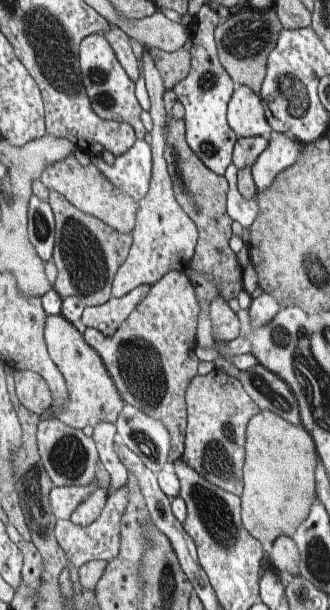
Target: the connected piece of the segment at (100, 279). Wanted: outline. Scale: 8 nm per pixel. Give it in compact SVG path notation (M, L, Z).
M49 190L48 199L55 209L55 255L58 269L54 289L60 297L78 297L85 306L99 306L112 298L112 287L119 269L127 261L133 245L132 232L115 230L100 218L79 210L66 196Z

